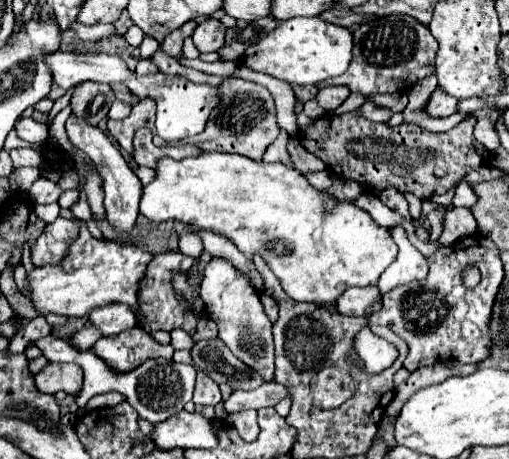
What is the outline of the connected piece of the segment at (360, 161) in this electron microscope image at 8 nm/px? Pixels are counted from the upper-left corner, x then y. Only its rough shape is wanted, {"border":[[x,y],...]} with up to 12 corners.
{"border":[[358,112],[300,144],[366,190],[446,194],[484,164],[476,118],[434,134]]}

